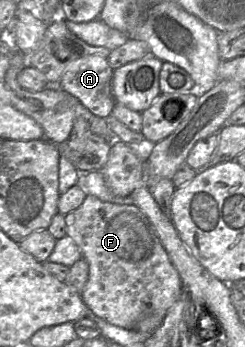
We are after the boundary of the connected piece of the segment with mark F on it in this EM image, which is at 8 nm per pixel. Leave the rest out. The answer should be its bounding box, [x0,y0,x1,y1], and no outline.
[65,194,182,329]

